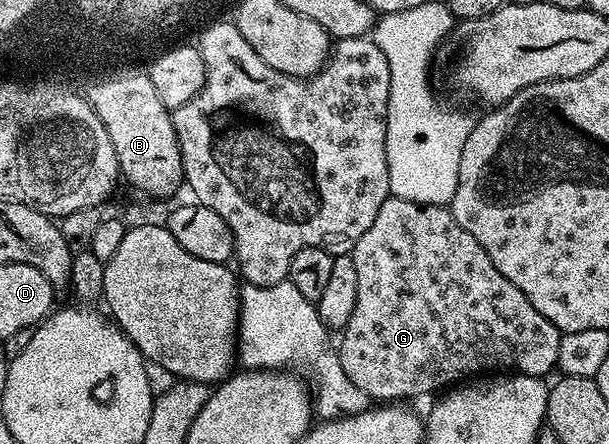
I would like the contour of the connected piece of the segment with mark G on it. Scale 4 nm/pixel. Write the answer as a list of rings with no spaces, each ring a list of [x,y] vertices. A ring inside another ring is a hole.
[[[389,196],[385,203],[381,203],[381,211],[377,211],[377,219],[373,219],[373,227],[357,239],[355,248],[351,250],[349,256],[353,259],[353,267],[357,267],[357,307],[353,307],[353,319],[349,319],[343,337],[337,341],[337,352],[341,371],[349,375],[352,381],[360,391],[365,391],[365,395],[375,403],[399,403],[403,397],[423,397],[426,393],[438,394],[456,383],[466,382],[476,375],[486,374],[488,371],[510,371],[512,373],[524,373],[534,377],[546,378],[550,369],[554,370],[559,363],[559,339],[560,331],[525,299],[525,295],[497,267],[493,267],[493,259],[485,255],[485,247],[453,219],[450,208],[442,205],[422,205],[413,203],[409,199]]]

